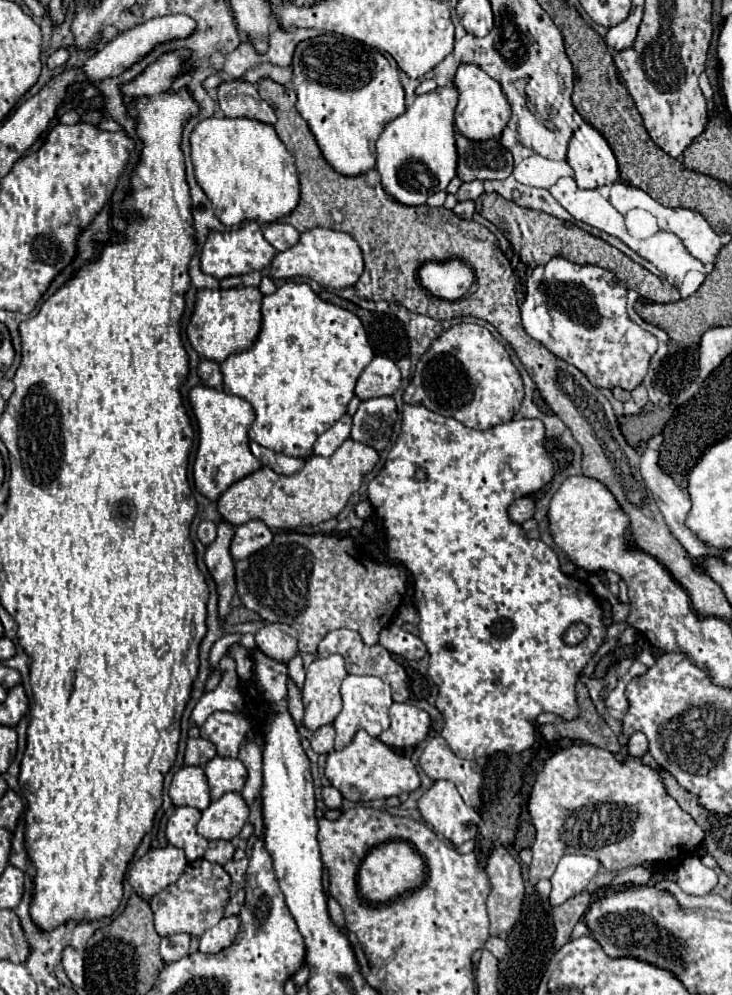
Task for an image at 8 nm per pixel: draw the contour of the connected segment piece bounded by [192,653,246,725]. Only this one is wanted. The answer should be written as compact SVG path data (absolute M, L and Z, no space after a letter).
M226 653L220 659L220 673L222 673L222 679L218 687L212 691L206 691L192 711L192 719L196 725L202 725L216 711L240 713L240 715L246 713L244 697L240 691L240 677L236 673L236 661L230 653Z

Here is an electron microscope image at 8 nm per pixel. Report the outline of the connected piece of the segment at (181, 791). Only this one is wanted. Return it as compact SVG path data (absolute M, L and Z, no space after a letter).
M198 765L178 769L170 785L170 797L176 807L190 805L204 811L210 805L210 787L204 769Z

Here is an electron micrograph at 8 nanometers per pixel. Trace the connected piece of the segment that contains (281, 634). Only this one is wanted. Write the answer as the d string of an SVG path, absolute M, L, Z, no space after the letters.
M268 623L256 633L256 645L268 657L288 663L296 653L296 631L284 623Z

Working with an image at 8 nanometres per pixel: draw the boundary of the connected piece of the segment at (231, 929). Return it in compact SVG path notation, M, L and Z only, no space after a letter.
M224 917L218 925L210 927L200 937L200 951L202 953L218 953L218 951L230 947L238 933L238 925L240 925L238 917Z

